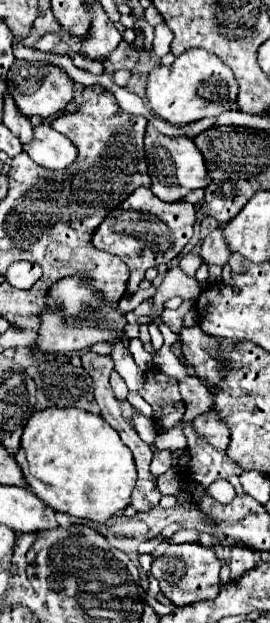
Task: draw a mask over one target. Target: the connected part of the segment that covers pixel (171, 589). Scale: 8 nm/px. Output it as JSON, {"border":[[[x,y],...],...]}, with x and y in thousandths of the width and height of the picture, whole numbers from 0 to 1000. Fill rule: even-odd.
{"border":[[[681,872],[630,875],[626,881],[589,896],[567,899],[559,921],[589,931],[596,950],[648,973],[700,973],[744,963],[789,963],[819,947],[819,899],[789,892],[774,880],[752,880],[737,872]]]}

